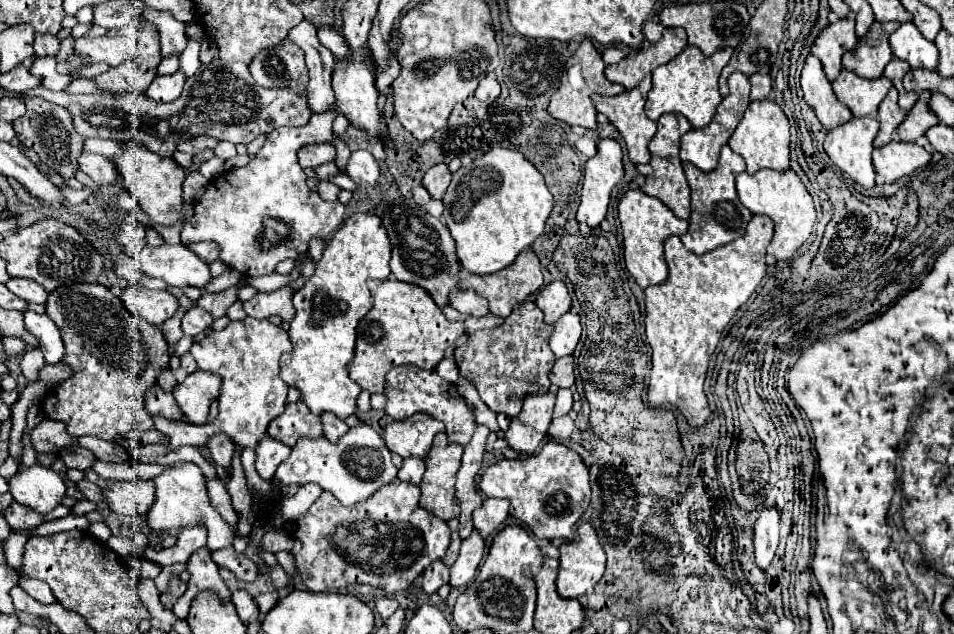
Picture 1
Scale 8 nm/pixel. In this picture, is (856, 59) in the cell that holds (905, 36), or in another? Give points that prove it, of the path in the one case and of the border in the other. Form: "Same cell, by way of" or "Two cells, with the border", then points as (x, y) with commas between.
Two cells, with the border (893, 58), (892, 50), (890, 49), (889, 44), (890, 35), (893, 35), (894, 31), (897, 31), (898, 27), (900, 27), (901, 24)

